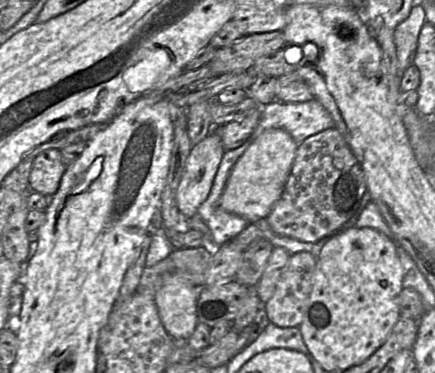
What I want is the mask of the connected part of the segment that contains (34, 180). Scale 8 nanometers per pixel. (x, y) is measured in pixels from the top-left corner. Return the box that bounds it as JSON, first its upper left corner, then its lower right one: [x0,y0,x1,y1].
[29,149,67,197]

